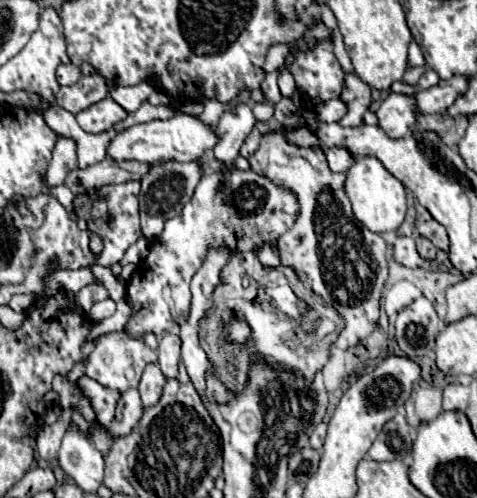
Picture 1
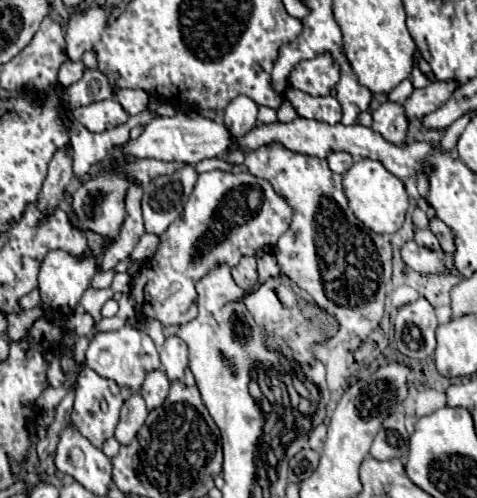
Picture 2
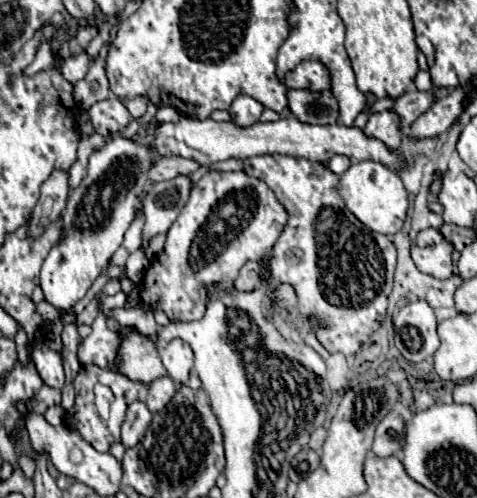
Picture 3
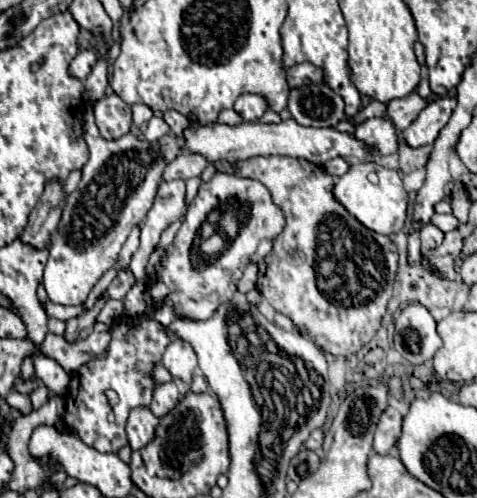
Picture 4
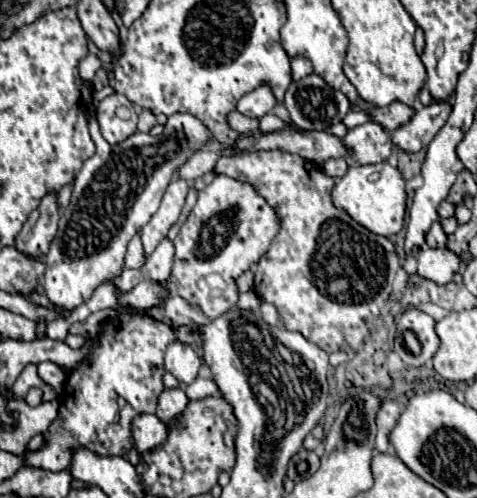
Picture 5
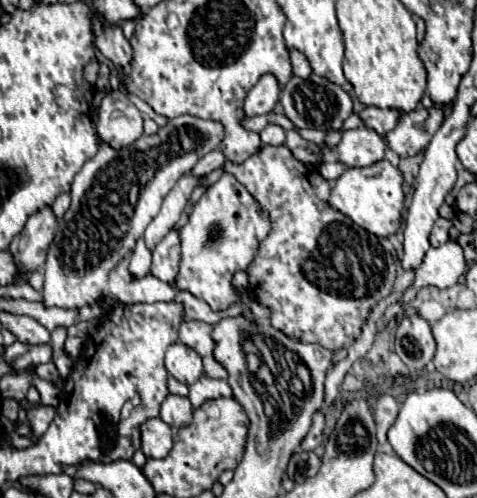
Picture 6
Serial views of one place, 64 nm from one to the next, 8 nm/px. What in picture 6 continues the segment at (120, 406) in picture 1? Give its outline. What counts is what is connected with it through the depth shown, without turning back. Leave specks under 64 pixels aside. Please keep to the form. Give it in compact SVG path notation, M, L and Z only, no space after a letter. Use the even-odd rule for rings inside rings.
M148 418L140 424L142 434L142 452L146 456L166 456L168 448L172 448L172 430L160 418Z

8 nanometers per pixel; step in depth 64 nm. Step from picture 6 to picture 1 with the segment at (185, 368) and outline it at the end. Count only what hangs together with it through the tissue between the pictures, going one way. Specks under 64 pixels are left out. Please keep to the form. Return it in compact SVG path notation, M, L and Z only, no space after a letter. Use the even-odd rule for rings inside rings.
M164 334L158 342L158 366L166 378L176 378L180 364L180 338L176 334Z

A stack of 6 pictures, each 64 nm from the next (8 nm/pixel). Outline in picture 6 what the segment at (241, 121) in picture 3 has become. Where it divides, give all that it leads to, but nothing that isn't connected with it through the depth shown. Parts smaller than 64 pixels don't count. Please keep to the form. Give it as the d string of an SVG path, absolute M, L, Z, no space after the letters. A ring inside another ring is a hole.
M264 74L258 84L248 92L244 100L244 114L256 116L256 114L268 114L274 104L278 102L280 88L276 84L276 78L272 74Z

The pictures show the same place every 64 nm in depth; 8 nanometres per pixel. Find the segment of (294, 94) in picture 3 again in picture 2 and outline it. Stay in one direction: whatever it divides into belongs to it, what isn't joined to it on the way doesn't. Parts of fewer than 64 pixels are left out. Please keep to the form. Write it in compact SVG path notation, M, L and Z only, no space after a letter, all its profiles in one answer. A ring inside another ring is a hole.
M294 88L284 92L284 96L286 96L286 100L292 102L294 110L302 118L314 118L314 120L320 120L326 124L336 124L342 118L342 106L332 96L314 98L314 96L308 96L306 92L300 92Z

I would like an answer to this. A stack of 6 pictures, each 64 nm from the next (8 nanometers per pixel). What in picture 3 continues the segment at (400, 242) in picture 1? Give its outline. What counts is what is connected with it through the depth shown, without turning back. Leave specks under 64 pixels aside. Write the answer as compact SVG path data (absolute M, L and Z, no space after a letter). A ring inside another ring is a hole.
M446 240L438 246L428 246L428 248L412 246L410 256L416 268L424 274L430 274L434 278L452 276L452 246Z

